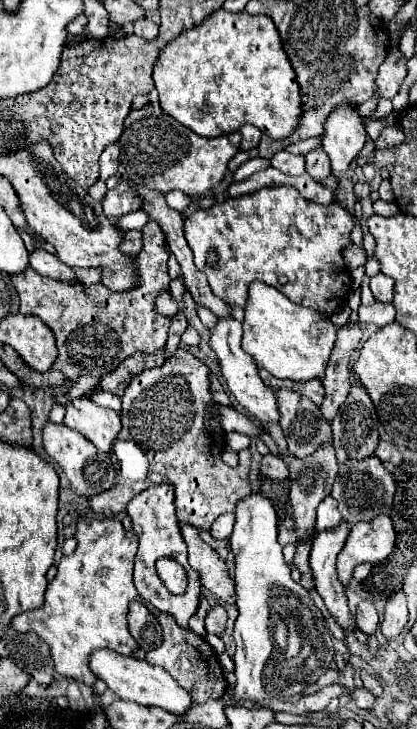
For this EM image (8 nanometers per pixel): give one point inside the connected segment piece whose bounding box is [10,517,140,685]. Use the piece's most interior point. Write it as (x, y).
(86, 607)

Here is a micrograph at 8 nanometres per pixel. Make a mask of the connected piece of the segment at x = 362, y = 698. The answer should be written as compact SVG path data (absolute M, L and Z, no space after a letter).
M362 687L362 689L354 689L354 691L352 691L352 701L356 703L356 707L358 707L358 709L372 711L376 697L374 697L368 689L364 689L364 687Z

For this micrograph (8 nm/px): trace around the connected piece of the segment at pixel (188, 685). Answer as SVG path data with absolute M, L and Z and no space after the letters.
M154 609L152 613L158 617L162 625L164 639L160 647L146 653L145 660L152 665L166 669L192 695L192 701L202 703L208 699L220 699L226 691L226 681L224 681L224 673L222 673L222 667L218 665L214 649L190 629L178 627L174 617L170 617L168 613L162 613L158 609Z

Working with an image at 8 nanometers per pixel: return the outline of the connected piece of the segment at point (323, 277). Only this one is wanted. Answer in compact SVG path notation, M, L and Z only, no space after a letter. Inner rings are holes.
M264 187L260 191L242 195L242 197L228 197L220 205L216 203L210 209L198 209L184 221L184 237L194 253L194 265L206 273L214 295L218 295L226 303L236 303L240 307L246 305L246 291L254 279L260 279L278 291L282 291L292 303L310 307L322 315L330 315L338 311L348 297L350 291L350 271L342 261L342 249L352 241L350 231L354 227L352 215L340 207L338 203L332 205L318 205L304 199L294 187ZM216 247L218 263L216 267L206 265L208 249Z

